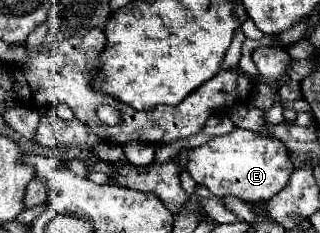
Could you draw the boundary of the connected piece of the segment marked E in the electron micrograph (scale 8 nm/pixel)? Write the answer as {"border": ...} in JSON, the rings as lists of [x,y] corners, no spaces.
{"border":[[[234,129],[232,133],[210,139],[206,145],[192,149],[184,167],[196,183],[206,185],[212,195],[236,195],[244,201],[268,201],[278,195],[294,173],[294,161],[290,149],[276,137],[264,137],[248,129]]]}

